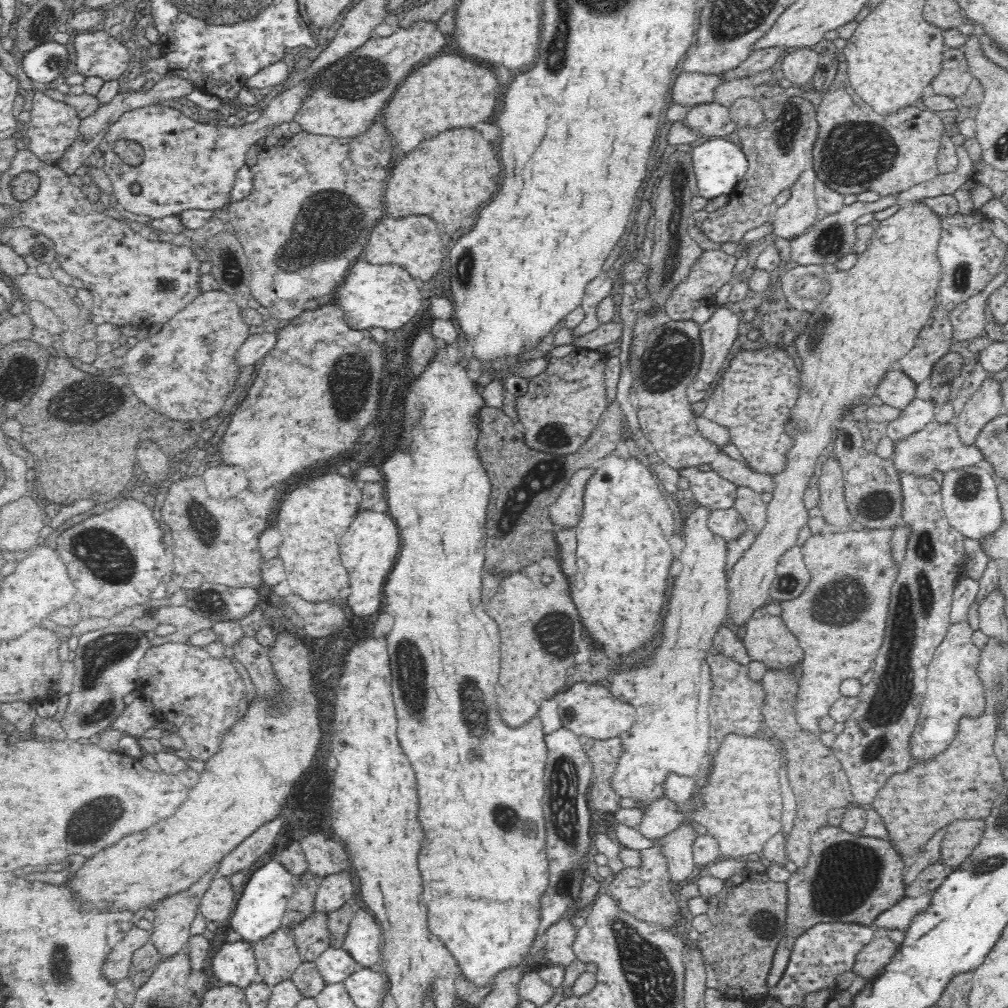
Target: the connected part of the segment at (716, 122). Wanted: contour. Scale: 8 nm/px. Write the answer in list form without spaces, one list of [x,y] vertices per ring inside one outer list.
[[[714,102],[688,108],[684,123],[699,136],[713,138],[727,137],[738,128],[731,119],[729,107]]]

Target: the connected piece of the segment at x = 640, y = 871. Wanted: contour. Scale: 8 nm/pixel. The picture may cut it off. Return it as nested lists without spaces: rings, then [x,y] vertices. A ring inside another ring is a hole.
[[[649,847],[640,850],[644,864],[642,868],[624,867],[615,877],[608,892],[614,895],[614,899],[620,901],[620,907],[634,915],[641,921],[656,924],[662,929],[670,930],[680,922],[680,917],[685,912],[683,900],[676,899],[670,892],[669,872],[664,855],[656,847]]]

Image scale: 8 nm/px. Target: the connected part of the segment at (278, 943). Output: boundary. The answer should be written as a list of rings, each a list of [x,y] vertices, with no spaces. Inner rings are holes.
[[[278,928],[274,934],[253,944],[258,979],[266,986],[291,980],[303,963],[300,958],[293,929]]]

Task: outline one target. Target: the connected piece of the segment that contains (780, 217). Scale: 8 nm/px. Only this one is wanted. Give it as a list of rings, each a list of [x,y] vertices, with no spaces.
[[[804,170],[791,186],[790,198],[781,208],[774,210],[776,220],[773,223],[773,234],[777,238],[790,242],[816,223],[819,207],[814,189],[815,182],[815,170]]]

